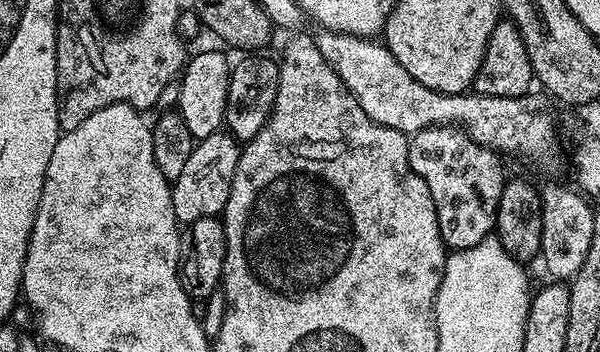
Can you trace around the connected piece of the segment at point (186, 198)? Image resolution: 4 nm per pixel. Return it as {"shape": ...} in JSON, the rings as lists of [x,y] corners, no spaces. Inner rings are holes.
{"shape":[[[219,132],[195,141],[192,156],[184,163],[180,176],[172,184],[172,208],[179,223],[189,224],[201,218],[212,218],[221,215],[228,204],[232,192],[232,176],[236,172],[239,141],[229,132]]]}

